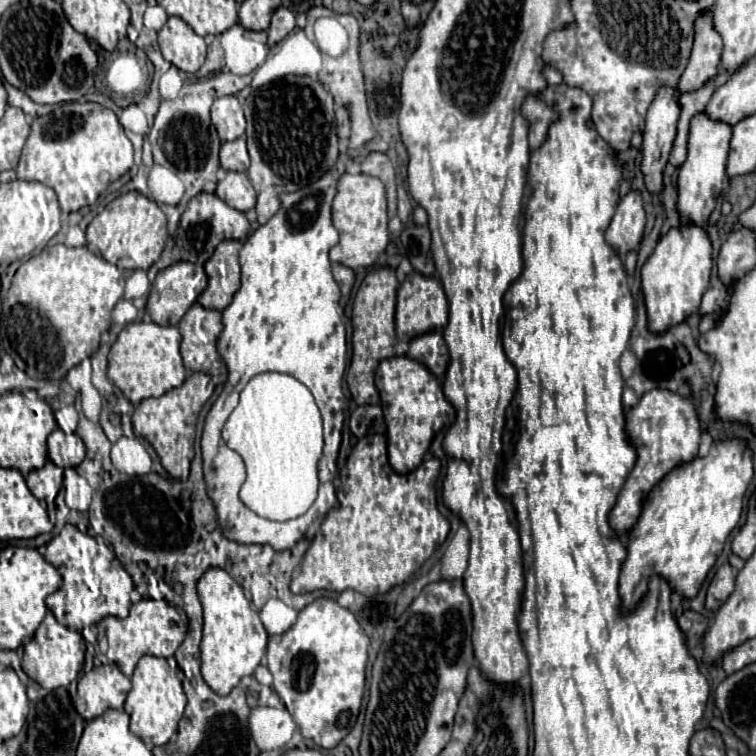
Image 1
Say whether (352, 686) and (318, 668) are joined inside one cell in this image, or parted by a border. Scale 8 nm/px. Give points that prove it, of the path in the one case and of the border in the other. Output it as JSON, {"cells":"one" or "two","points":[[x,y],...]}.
{"cells":"one","points":[[339,666]]}

